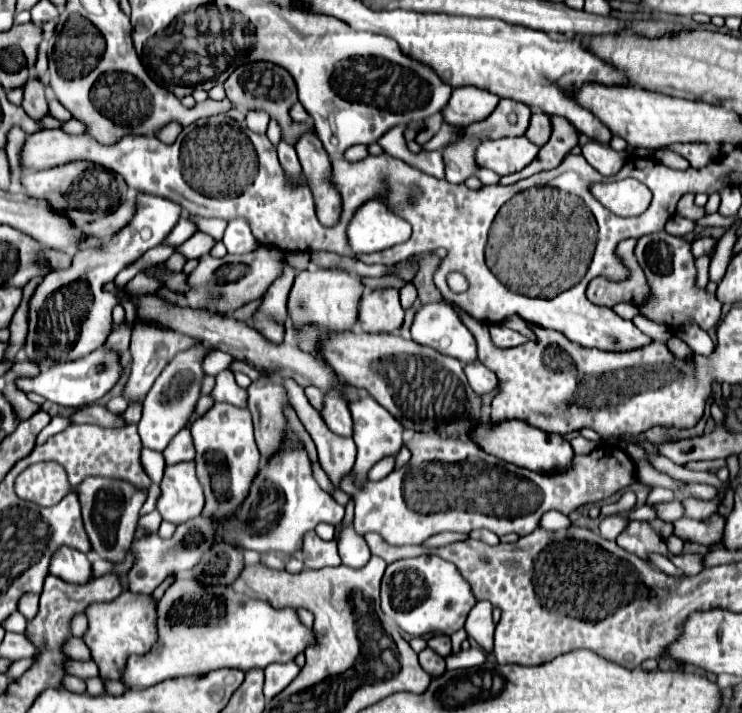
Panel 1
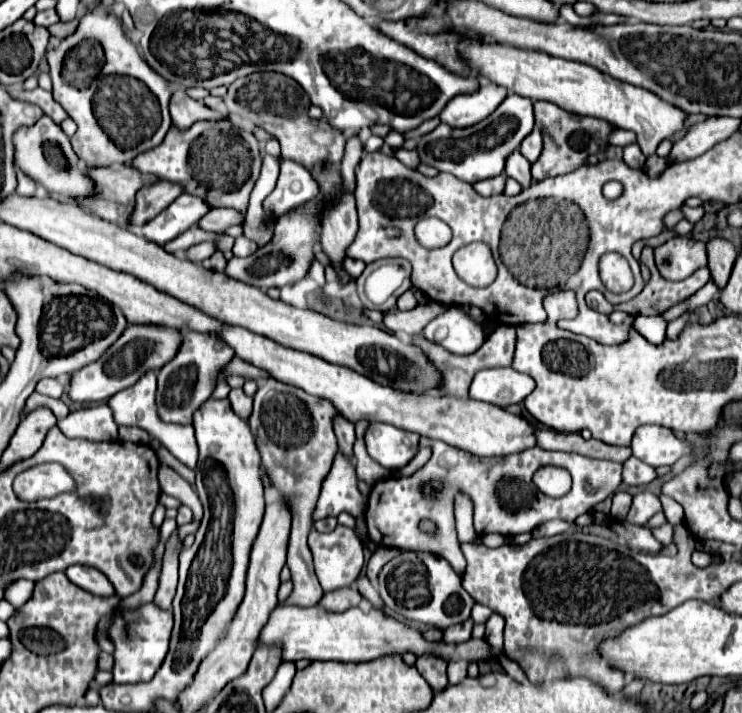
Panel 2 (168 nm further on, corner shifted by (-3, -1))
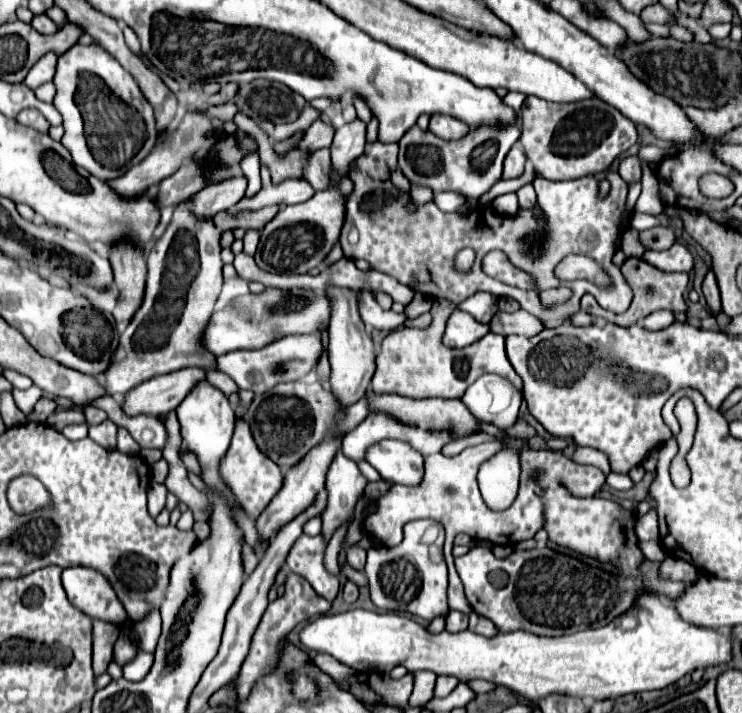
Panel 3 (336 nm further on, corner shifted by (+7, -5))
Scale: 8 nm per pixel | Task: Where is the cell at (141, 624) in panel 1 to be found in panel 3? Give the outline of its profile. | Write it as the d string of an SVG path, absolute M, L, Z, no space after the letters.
M139 650L135 660L131 660L129 664L123 666L123 676L127 680L131 680L131 682L139 682L139 680L143 680L149 674L151 666L153 666L153 656L145 654L143 650Z

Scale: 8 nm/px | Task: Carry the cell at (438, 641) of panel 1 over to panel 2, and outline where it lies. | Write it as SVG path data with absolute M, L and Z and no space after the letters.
M467 620L463 624L455 624L451 628L447 628L443 632L443 642L445 644L459 644L459 642L467 642L471 638L471 628L473 628L473 622Z

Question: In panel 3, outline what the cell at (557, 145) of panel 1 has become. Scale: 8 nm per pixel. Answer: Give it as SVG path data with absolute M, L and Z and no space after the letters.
M527 96L521 106L521 120L523 134L519 142L535 172L549 180L571 180L603 172L637 142L635 124L599 98L581 104L549 104L537 96Z

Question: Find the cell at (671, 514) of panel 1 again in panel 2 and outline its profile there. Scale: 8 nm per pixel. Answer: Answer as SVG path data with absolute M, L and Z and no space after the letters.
M641 492L633 498L633 504L631 504L631 510L627 514L627 520L631 524L639 524L643 526L651 516L655 516L657 512L663 512L663 506L659 502L659 498L651 492Z

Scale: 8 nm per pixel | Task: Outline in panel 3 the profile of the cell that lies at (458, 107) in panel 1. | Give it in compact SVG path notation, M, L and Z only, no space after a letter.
M433 114L429 122L429 132L437 134L437 138L441 140L459 140L461 136L467 136L469 128L465 128L465 124L457 118Z

